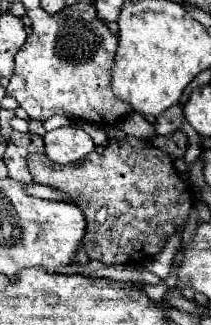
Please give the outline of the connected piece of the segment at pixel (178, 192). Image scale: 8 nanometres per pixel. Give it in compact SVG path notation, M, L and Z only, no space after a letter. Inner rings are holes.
M139 138L107 142L103 154L90 153L82 161L67 166L53 164L45 154L27 156L29 172L37 184L65 192L85 212L87 232L82 245L91 260L107 266L131 264L151 258L165 246L177 226L185 226L193 192L173 168L173 158Z

